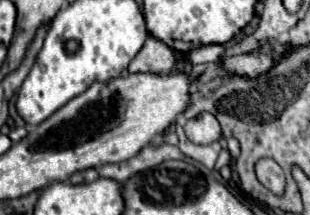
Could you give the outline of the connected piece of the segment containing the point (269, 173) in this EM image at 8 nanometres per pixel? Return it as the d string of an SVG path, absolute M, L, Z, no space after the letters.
M260 159L256 163L256 175L258 175L258 181L270 189L272 193L284 193L284 185L286 185L286 179L284 179L284 171L280 169L280 165L272 159Z

